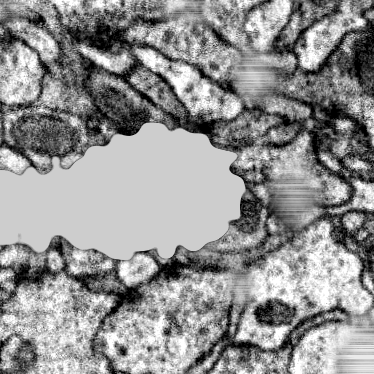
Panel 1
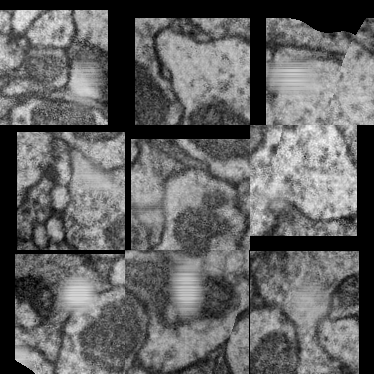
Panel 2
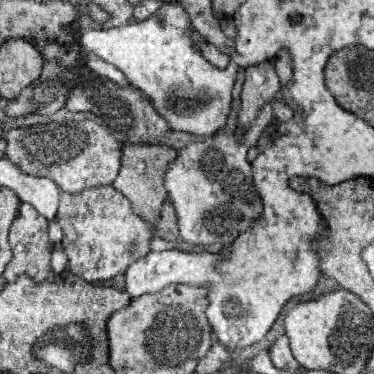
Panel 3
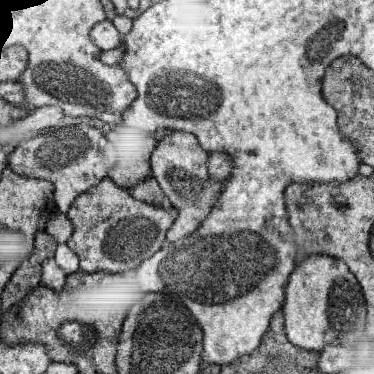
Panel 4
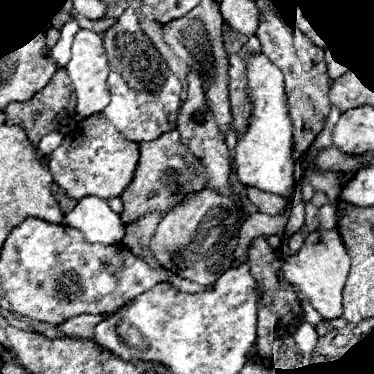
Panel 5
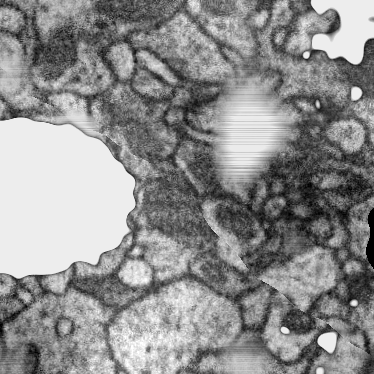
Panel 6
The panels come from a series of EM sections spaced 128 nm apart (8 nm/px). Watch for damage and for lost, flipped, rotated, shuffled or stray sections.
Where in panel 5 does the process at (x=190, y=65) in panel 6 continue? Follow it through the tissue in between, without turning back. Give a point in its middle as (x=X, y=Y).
(x=309, y=83)

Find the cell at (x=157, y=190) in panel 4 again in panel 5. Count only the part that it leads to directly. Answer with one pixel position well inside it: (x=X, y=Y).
(x=137, y=240)

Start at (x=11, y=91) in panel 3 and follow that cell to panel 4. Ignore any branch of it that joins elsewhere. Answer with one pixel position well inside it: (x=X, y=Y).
(x=11, y=63)

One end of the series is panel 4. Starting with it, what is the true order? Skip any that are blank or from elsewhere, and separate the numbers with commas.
4, 2, 3, 5, 1, 6

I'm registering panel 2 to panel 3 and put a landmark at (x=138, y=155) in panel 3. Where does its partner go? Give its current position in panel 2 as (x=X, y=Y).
(x=154, y=165)

